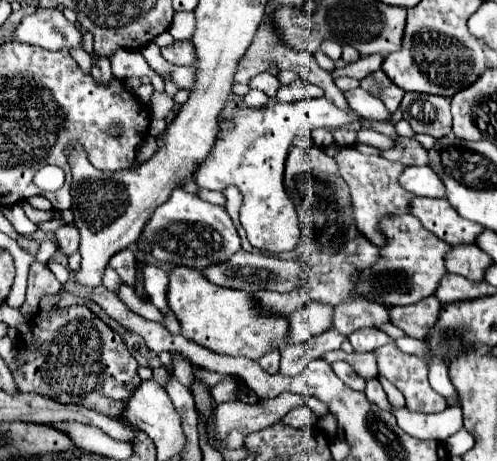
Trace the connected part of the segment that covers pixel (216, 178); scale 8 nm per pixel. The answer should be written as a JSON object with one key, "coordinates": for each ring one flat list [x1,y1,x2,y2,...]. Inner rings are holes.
{"coordinates":[[325,97,295,103,271,101,259,109,243,105,229,117,233,127,217,133,217,143,213,143,213,149,197,167,193,181,201,189,209,191,225,191,229,185,235,185,245,199,243,229,247,231,249,243,271,255,291,251,301,239,295,207,283,189,283,167,293,137,305,135,317,127,339,129,341,125,353,123,357,119,359,117,355,113,347,115,345,111,329,103]]}

